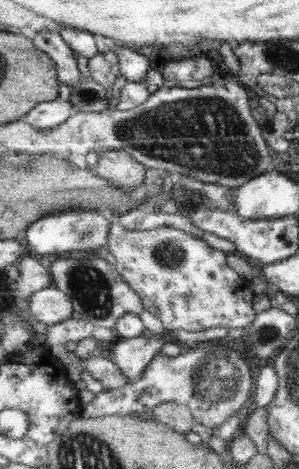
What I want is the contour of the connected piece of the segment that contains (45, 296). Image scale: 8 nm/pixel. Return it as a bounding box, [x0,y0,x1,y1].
[29,285,75,325]

